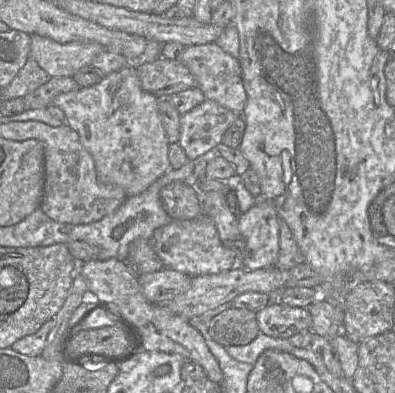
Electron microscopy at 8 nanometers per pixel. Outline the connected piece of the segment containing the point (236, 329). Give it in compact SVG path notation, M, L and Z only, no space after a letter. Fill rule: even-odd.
M229 308L216 315L208 325L210 337L223 347L247 345L260 332L256 311Z

